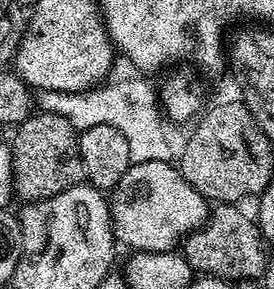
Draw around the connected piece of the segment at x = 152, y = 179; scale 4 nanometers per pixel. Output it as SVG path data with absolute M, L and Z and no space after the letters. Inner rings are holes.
M141 161L132 163L131 168L121 177L121 181L110 192L111 224L115 230L116 240L132 252L136 251L173 251L188 237L195 234L207 222L209 214L209 200L179 172L174 162Z

